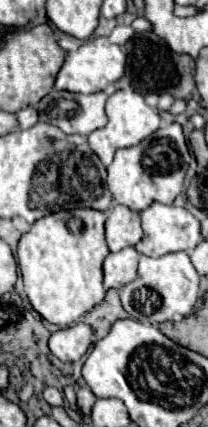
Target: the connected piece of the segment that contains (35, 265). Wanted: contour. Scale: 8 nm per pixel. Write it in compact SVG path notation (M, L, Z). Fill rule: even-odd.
M79 208L75 212L59 210L39 218L35 224L31 224L31 230L21 236L17 246L17 260L25 282L25 292L29 296L33 310L37 310L41 318L45 318L47 322L57 326L69 326L105 298L103 268L101 268L105 256L109 254L109 248L105 244L105 230L103 230L105 218L107 218L105 212L93 208Z

